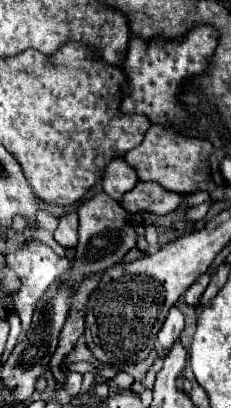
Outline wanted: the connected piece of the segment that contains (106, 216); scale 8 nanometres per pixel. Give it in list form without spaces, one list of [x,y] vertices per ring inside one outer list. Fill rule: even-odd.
[[[99,193],[91,199],[85,199],[79,213],[79,243],[75,247],[75,257],[71,261],[71,279],[67,283],[79,283],[93,273],[103,273],[107,267],[121,263],[125,253],[137,245],[135,227],[127,223],[127,211],[109,195]],[[117,213],[117,217],[115,217]]]

